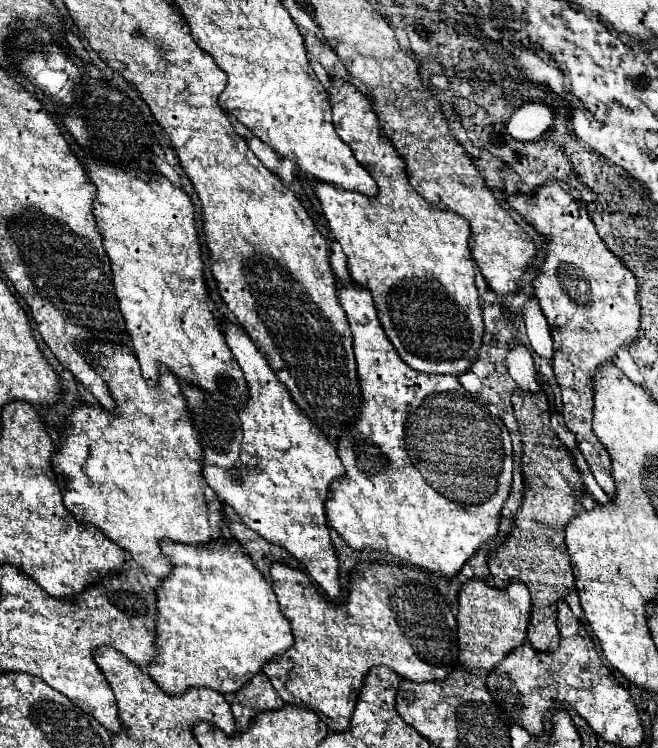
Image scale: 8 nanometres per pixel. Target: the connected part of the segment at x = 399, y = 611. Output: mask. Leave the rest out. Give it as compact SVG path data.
M272 563L270 565L272 587L280 603L280 611L288 617L294 635L294 653L282 653L276 659L264 663L262 673L268 675L274 689L286 703L300 705L300 701L322 715L326 725L332 731L346 731L350 727L350 719L354 713L354 705L358 701L358 693L364 685L364 675L374 665L388 665L400 677L426 683L444 679L454 667L458 659L458 643L456 643L456 617L450 609L450 601L456 595L454 589L458 585L456 579L448 583L442 575L434 575L426 569L412 565L394 565L380 563L380 567L354 567L352 579L348 585L348 603L326 601L316 585L304 575L304 571Z

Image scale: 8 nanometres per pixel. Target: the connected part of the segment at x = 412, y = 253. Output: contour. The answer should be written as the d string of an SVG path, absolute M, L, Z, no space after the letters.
M330 77L328 95L332 103L332 123L338 137L350 145L356 161L372 175L378 185L378 195L368 197L364 193L326 185L324 181L312 183L334 239L342 245L348 257L350 277L354 283L366 287L372 293L382 329L404 363L422 373L460 375L470 369L476 353L480 351L480 341L484 335L482 309L478 303L478 289L474 285L474 259L468 247L470 225L458 213L444 211L416 193L408 181L404 159L400 159L392 143L380 135L378 117L362 91L340 77Z

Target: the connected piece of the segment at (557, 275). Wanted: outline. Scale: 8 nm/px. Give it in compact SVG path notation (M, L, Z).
M544 183L532 191L516 189L506 201L548 241L546 259L538 269L540 275L536 275L532 287L554 341L552 367L562 391L562 415L566 427L576 433L578 449L588 461L596 483L614 497L608 451L592 433L592 373L600 363L612 361L616 349L628 347L636 339L640 321L636 277L612 251L606 249L586 205L574 199L558 183Z

